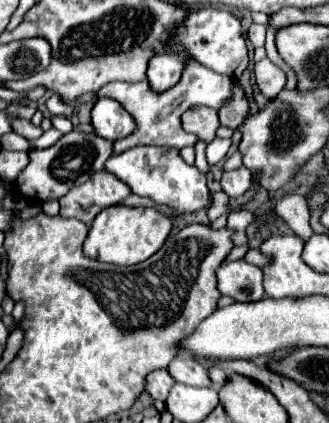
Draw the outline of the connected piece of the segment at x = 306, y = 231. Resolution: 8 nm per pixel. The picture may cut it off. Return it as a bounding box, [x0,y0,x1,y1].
[274,194,312,240]

